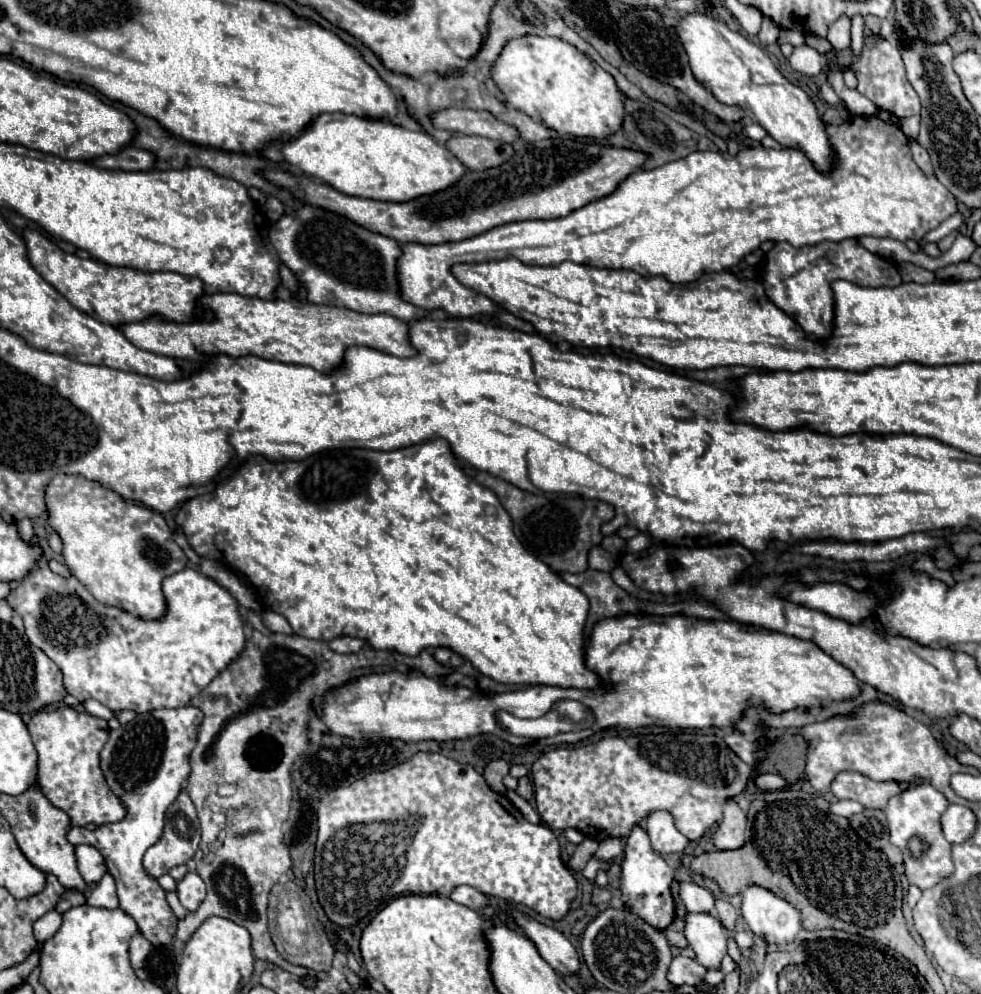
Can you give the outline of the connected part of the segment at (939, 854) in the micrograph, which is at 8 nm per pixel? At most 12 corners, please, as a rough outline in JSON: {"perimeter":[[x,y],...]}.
{"perimeter":[[929,781],[885,807],[909,885],[955,873],[939,821],[949,799]]}

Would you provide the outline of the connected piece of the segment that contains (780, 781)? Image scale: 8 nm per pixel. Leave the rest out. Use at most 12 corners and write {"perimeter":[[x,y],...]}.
{"perimeter":[[761,773],[753,783],[761,791],[779,791],[787,779],[779,773]]}

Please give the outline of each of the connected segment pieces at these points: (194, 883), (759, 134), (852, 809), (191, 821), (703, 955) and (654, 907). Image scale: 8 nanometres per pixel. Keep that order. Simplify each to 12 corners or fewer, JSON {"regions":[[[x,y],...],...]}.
{"regions":[[[199,873],[177,881],[177,895],[187,911],[205,899],[207,887]],[[751,121],[745,123],[745,135],[761,141],[767,131]],[[837,801],[831,805],[835,815],[851,817],[865,807],[855,801]],[[183,789],[165,815],[143,867],[153,879],[187,863],[201,839]],[[687,913],[685,937],[703,967],[727,955],[727,929]],[[635,825],[621,865],[623,901],[665,929],[673,869]]]}

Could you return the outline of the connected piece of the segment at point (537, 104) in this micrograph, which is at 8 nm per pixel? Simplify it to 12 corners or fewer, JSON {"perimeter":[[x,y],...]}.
{"perimeter":[[557,37],[509,41],[491,73],[553,131],[623,125],[613,75]]}

